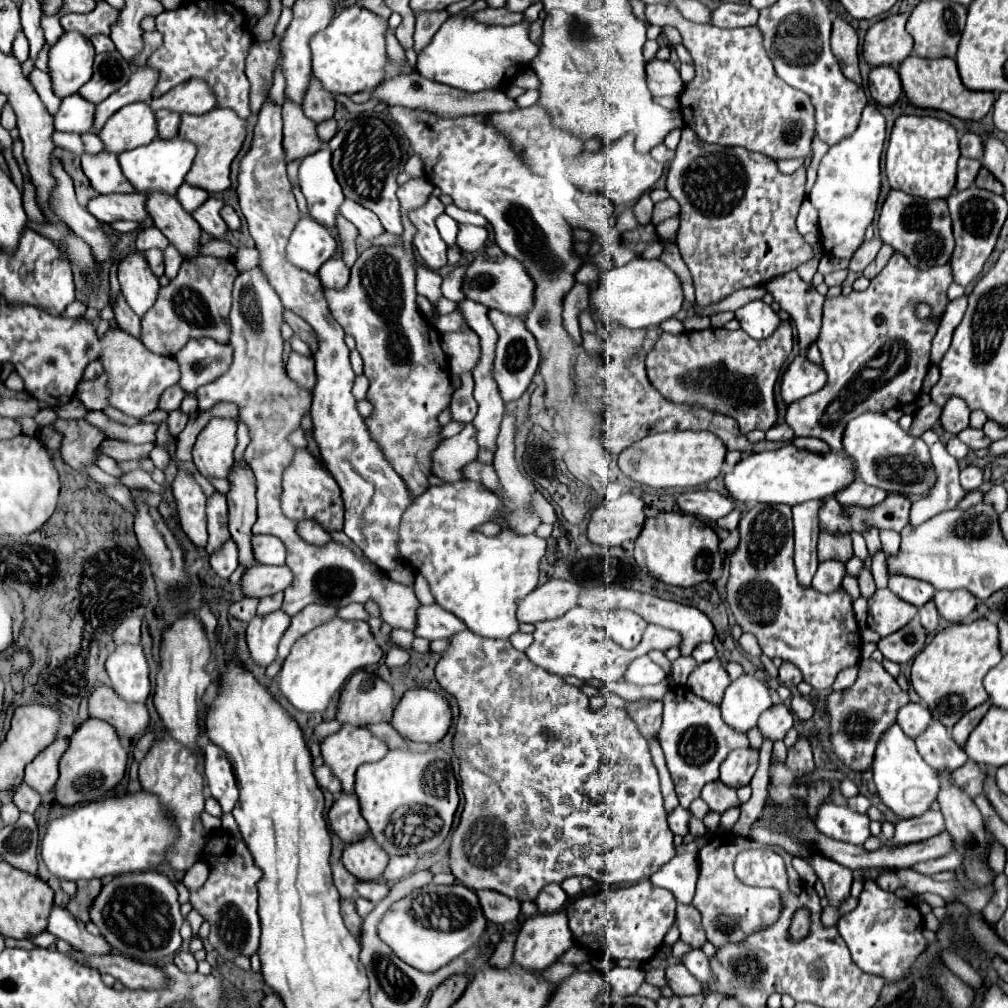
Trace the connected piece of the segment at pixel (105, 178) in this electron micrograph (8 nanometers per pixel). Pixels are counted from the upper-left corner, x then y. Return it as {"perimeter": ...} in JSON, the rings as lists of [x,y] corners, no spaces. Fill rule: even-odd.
{"perimeter":[[[99,152],[99,154],[83,154],[81,156],[81,168],[85,176],[89,178],[91,186],[99,194],[127,194],[135,188],[125,182],[121,176],[121,166],[117,164],[117,154],[111,152]]]}

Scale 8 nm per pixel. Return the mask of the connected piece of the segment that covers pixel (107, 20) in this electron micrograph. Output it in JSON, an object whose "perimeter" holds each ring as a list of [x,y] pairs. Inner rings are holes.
{"perimeter":[[[97,2],[93,12],[87,14],[65,14],[61,24],[65,32],[81,32],[83,36],[91,38],[93,34],[111,34],[111,26],[117,22],[119,18],[119,10],[115,10],[113,6],[109,6],[107,2]]]}

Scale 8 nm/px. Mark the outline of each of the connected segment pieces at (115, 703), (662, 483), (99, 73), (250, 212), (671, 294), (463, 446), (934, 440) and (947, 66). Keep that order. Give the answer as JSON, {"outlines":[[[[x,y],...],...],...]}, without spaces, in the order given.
{"outlines":[[[[99,686],[89,696],[89,716],[109,722],[121,738],[143,734],[149,726],[147,706],[121,700],[109,686]]],[[[663,432],[651,434],[619,454],[619,468],[635,482],[653,488],[695,488],[717,478],[727,448],[711,432]]],[[[117,50],[97,54],[93,64],[93,78],[79,90],[79,94],[89,102],[99,104],[129,80],[127,72],[131,74],[133,70]]],[[[267,96],[253,128],[251,148],[239,160],[239,206],[243,216],[247,218],[249,232],[259,250],[259,264],[267,272],[269,282],[279,294],[283,306],[301,316],[317,334],[319,348],[313,354],[317,370],[317,384],[313,390],[311,406],[313,438],[319,444],[319,452],[327,470],[333,474],[341,488],[341,496],[345,502],[343,532],[363,550],[363,554],[373,564],[377,564],[385,572],[391,572],[397,564],[401,564],[397,560],[397,524],[405,508],[409,508],[411,504],[411,492],[401,476],[397,476],[397,472],[389,468],[389,462],[379,452],[381,448],[377,448],[377,444],[369,440],[365,422],[355,408],[355,400],[351,394],[355,374],[349,364],[349,348],[343,342],[343,328],[333,320],[333,316],[329,316],[319,276],[293,266],[285,256],[287,240],[301,214],[297,208],[297,200],[291,192],[291,182],[287,178],[285,150],[281,148],[281,128],[281,106],[277,106],[271,96]]],[[[633,258],[625,266],[611,268],[589,294],[589,304],[597,310],[603,322],[617,322],[619,326],[637,330],[647,326],[659,326],[663,320],[675,316],[681,310],[683,290],[679,278],[661,262]]],[[[469,422],[457,436],[441,441],[441,446],[433,452],[433,472],[445,482],[459,480],[461,468],[477,458],[477,428]]],[[[933,428],[925,430],[921,434],[921,440],[931,450],[933,466],[937,470],[937,484],[929,496],[917,500],[911,506],[911,518],[909,518],[911,524],[921,524],[923,520],[929,520],[931,516],[935,516],[939,512],[953,510],[967,496],[963,486],[959,484],[957,460],[953,456],[949,456],[949,452],[945,450],[945,444],[939,440],[935,430]]],[[[919,56],[905,58],[899,68],[899,78],[903,84],[903,92],[909,102],[917,108],[931,108],[943,110],[961,120],[981,120],[993,106],[995,94],[993,92],[975,92],[963,86],[955,60],[953,58],[937,58],[937,60],[921,60]]]]}

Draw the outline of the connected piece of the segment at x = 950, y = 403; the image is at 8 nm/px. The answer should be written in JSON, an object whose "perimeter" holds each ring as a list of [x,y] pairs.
{"perimeter":[[[951,396],[943,406],[943,414],[941,414],[943,428],[951,434],[959,434],[969,426],[969,412],[971,410],[963,398]]]}

